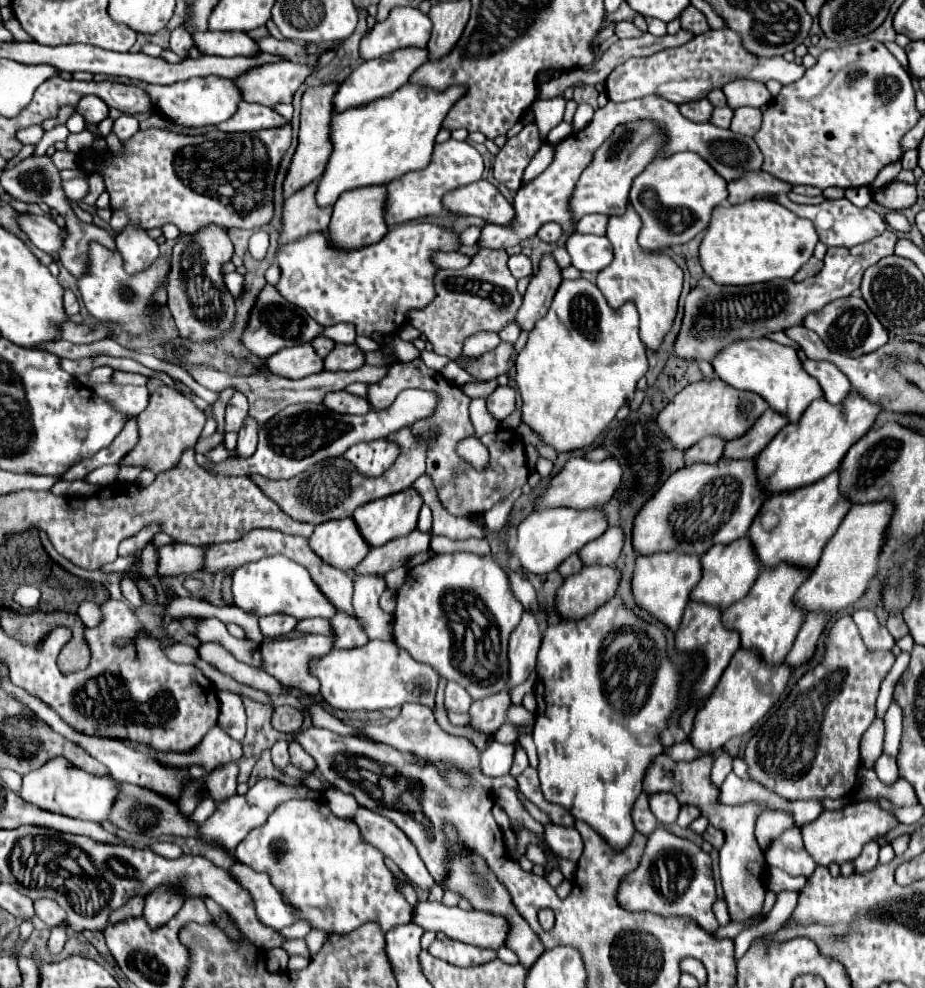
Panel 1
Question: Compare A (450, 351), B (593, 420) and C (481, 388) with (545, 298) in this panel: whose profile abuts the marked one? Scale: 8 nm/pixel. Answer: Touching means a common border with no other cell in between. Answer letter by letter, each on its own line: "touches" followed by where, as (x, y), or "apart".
A: touches (519, 308)
B: touches (550, 305)
C: apart

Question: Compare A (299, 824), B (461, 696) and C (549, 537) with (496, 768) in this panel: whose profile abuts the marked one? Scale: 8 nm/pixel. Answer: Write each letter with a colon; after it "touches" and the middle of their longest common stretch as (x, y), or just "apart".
A: apart
B: apart
C: apart

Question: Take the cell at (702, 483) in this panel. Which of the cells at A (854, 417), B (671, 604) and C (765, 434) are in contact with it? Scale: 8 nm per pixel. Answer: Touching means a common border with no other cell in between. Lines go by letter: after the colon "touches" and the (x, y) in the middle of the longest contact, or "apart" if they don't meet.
A: touches (757, 480)
B: touches (671, 551)
C: touches (736, 459)

